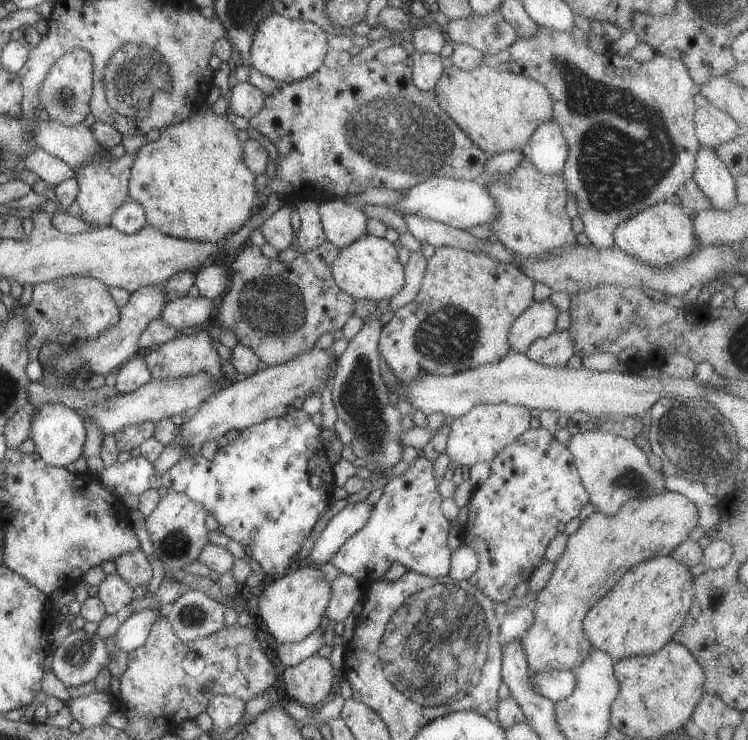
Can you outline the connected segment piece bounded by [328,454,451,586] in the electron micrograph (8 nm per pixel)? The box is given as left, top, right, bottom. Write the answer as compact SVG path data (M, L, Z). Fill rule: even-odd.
M419 454L402 474L393 477L384 485L381 496L373 505L367 522L337 548L328 558L329 564L341 573L353 577L363 586L381 579L392 562L400 562L407 571L415 571L430 577L447 575L451 552L445 540L449 534L451 522L442 515L440 504L443 498L437 493L435 485L432 464Z

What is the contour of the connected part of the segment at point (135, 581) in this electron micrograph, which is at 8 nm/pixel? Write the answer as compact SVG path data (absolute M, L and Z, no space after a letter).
M140 548L119 555L114 563L116 574L132 589L145 587L148 584L151 578L151 567L149 566L149 559Z

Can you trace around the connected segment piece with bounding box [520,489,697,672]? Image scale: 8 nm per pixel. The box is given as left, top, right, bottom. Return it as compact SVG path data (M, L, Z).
M659 491L655 496L637 497L626 501L611 516L595 510L580 522L580 526L569 535L562 554L554 560L554 569L545 586L536 594L530 604L533 622L521 637L520 643L526 652L529 671L571 671L582 663L590 653L592 644L584 635L582 620L589 608L632 567L653 558L669 555L687 534L697 525L697 508L689 498L677 492Z

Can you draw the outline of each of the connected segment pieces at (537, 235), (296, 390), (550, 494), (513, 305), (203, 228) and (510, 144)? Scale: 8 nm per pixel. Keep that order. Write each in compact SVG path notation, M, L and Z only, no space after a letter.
M523 156L511 172L483 186L496 206L496 217L487 226L490 237L511 253L523 258L542 257L557 247L574 243L576 233L572 231L570 218L565 213L568 194L560 173L540 173L527 156Z
M312 347L308 351L303 351L300 355L293 357L289 361L285 361L280 365L262 366L259 370L253 374L241 378L240 381L235 381L233 384L221 389L214 395L207 397L205 401L194 410L194 414L190 419L185 420L179 426L177 426L177 434L173 437L168 444L177 445L182 443L182 458L187 458L193 455L199 455L199 448L201 444L206 440L215 440L219 436L223 436L231 429L244 429L249 425L254 425L264 420L273 417L282 417L286 408L291 405L291 400L294 398L305 399L305 395L311 391L321 391L323 387L329 385L328 374L335 372L336 358L329 356L323 349Z
M541 426L525 429L488 463L489 476L475 487L467 503L469 507L461 530L461 544L469 545L479 560L467 580L497 606L498 602L514 600L512 592L515 585L529 579L531 572L541 564L549 540L563 533L565 524L575 518L588 502L588 494L574 467L572 454Z
M434 247L433 256L426 260L415 298L393 311L391 319L381 327L377 343L379 356L397 381L424 374L450 375L497 362L510 352L507 333L511 323L534 302L533 284L511 263L500 263L486 254L455 247Z
M197 110L196 112L192 112L188 117L185 117L181 122L168 124L167 127L161 130L159 136L155 140L147 141L146 144L140 147L130 166L128 196L139 202L143 207L147 225L163 234L190 241L219 241L223 238L227 238L227 236L231 236L233 232L237 231L242 226L245 220L257 207L257 192L254 185L254 178L256 176L243 162L242 144L237 138L236 130L237 129L229 121L224 119L223 116L212 113L211 111L203 111L202 114L201 111Z
M485 64L469 71L451 65L444 68L433 85L437 104L450 116L450 119L467 135L467 138L488 156L500 155L507 151L524 150L531 133L545 121L552 118L552 100L546 88L527 78L509 71L500 71Z

